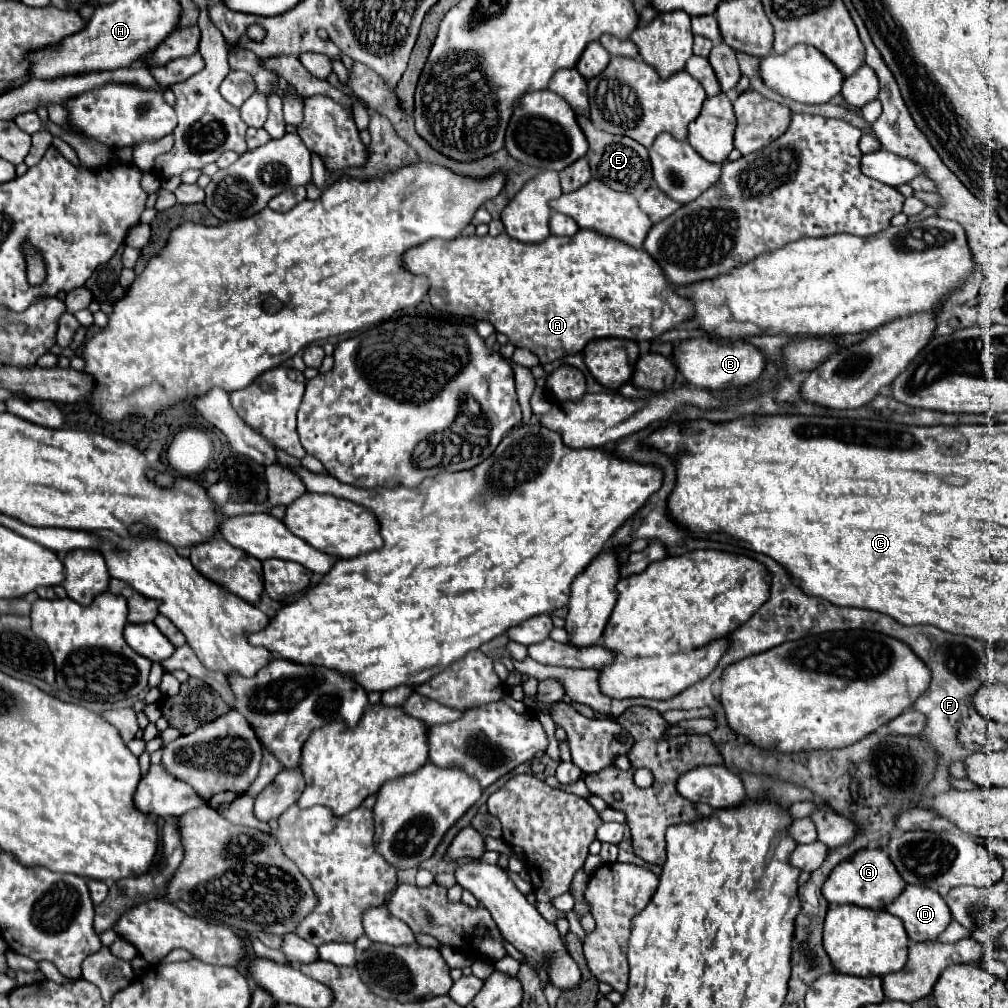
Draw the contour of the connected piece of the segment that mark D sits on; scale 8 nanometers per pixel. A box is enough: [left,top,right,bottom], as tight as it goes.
[887,885,951,941]

